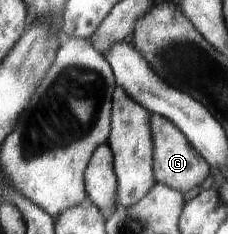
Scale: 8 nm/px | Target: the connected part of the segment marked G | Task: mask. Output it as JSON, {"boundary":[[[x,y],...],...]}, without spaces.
{"boundary":[[[150,113],[150,126],[155,140],[156,181],[184,193],[186,197],[190,196],[197,190],[197,185],[201,185],[207,179],[211,171],[208,160],[192,146],[192,142],[172,120]]]}

